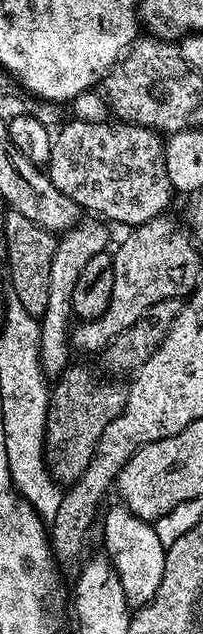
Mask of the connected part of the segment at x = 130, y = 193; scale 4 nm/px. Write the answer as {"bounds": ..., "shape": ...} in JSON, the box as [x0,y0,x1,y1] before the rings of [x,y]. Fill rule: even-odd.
{"bounds":[48,121,172,226],"shape":[[[71,121],[53,137],[48,175],[56,190],[72,198],[79,209],[87,208],[87,213],[125,226],[147,224],[167,211],[172,189],[164,166],[164,140],[159,133],[125,122]]]}

